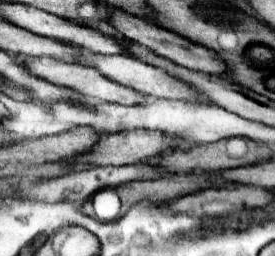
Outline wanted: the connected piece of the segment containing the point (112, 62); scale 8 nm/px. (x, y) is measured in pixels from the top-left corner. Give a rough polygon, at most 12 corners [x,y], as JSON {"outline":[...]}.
{"outline":[[85,54],[85,66],[143,94],[203,100],[171,74],[125,54]]}

